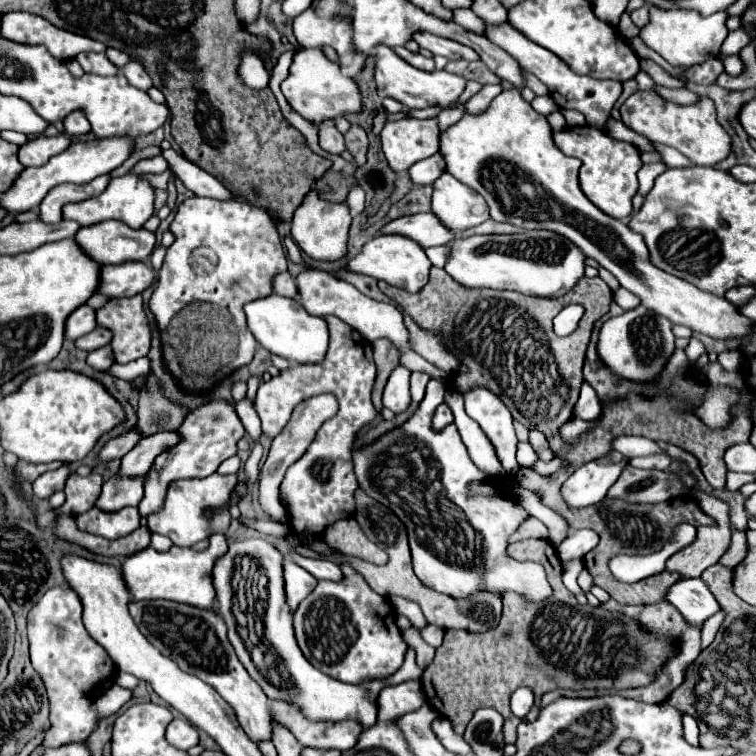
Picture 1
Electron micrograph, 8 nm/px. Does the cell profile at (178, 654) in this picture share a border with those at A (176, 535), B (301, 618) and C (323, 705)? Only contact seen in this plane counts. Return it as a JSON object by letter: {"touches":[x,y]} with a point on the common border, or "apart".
{"A":"apart","B":"apart","C":{"touches":[238,658]}}

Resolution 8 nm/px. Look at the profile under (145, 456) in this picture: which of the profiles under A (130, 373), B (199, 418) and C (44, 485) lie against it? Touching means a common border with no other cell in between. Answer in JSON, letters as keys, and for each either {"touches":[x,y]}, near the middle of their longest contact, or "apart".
{"A":"apart","B":{"touches":[166,450]},"C":"apart"}

